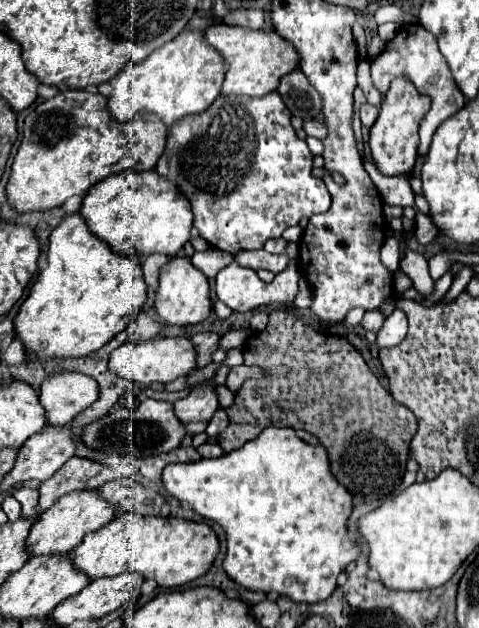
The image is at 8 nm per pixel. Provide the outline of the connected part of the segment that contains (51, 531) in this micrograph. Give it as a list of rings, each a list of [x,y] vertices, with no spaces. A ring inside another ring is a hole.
[[[74,490],[60,496],[52,508],[44,510],[28,536],[30,556],[50,556],[72,552],[88,532],[94,532],[114,518],[114,506],[106,502],[98,490]]]

